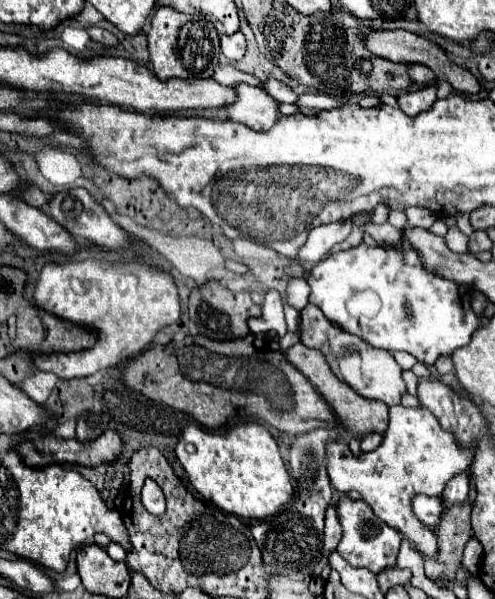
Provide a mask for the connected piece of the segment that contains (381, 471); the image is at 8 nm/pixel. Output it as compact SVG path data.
M392 406L384 440L376 450L368 454L354 458L348 444L340 440L326 446L326 470L330 484L342 494L356 490L380 520L402 532L416 550L428 556L436 554L436 536L426 524L420 524L416 520L410 508L410 498L416 494L440 496L446 482L452 476L460 474L462 468L468 470L470 462L472 450L460 448L454 436L444 432L432 412L422 406Z

